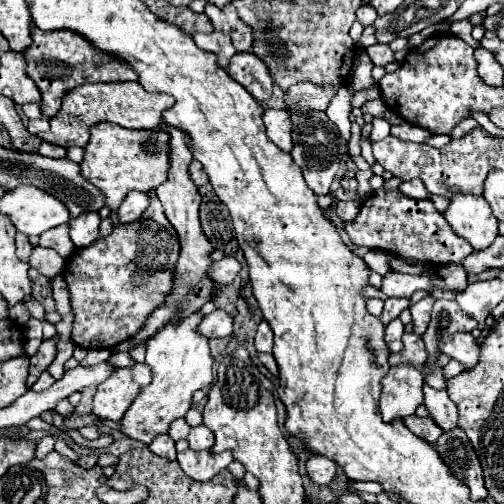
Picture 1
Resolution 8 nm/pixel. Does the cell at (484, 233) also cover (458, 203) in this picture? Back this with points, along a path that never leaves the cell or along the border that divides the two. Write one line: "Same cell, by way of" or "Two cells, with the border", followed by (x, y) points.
Same cell, by way of (469, 219)

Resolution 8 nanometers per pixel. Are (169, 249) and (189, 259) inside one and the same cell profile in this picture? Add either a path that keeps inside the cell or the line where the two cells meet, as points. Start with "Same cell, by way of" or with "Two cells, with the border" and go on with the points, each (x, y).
Two cells, with the border (169, 293), (173, 288), (173, 275), (180, 257), (181, 244), (176, 229), (170, 224), (168, 217), (163, 211)

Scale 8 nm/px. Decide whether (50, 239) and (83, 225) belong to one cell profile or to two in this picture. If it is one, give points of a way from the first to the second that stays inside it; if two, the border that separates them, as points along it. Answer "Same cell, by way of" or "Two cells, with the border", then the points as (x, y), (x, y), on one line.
Two cells, with the border (68, 223), (70, 238), (72, 239), (72, 242), (74, 243), (74, 246), (76, 246), (77, 249)

